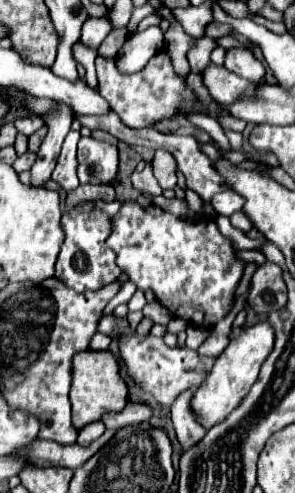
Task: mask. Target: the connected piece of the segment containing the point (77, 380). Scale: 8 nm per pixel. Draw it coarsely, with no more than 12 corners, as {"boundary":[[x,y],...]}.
{"boundary":[[111,350],[73,358],[77,428],[129,404]]}

